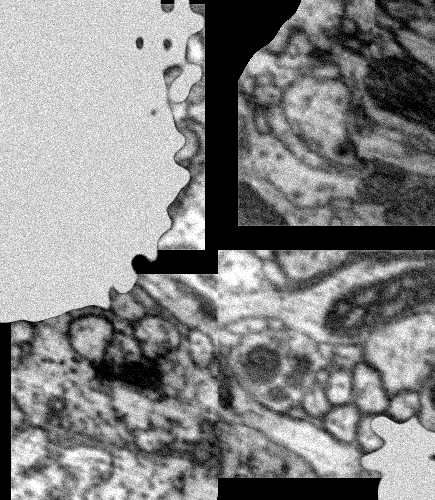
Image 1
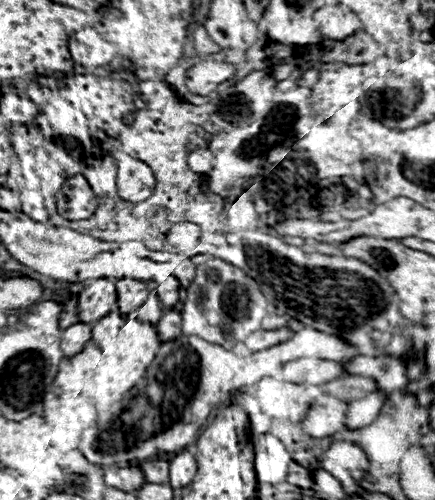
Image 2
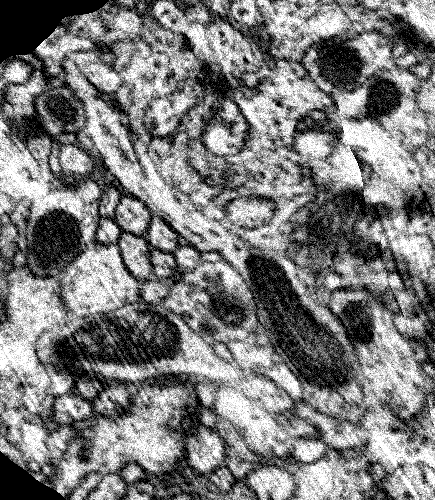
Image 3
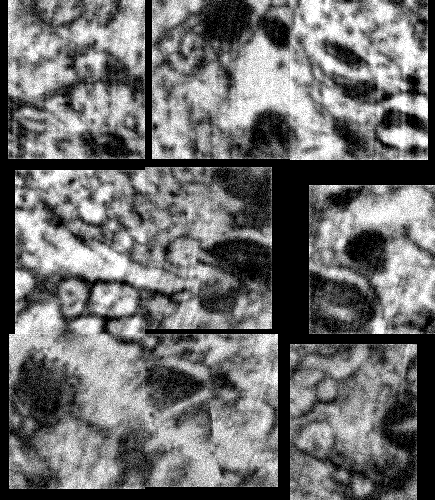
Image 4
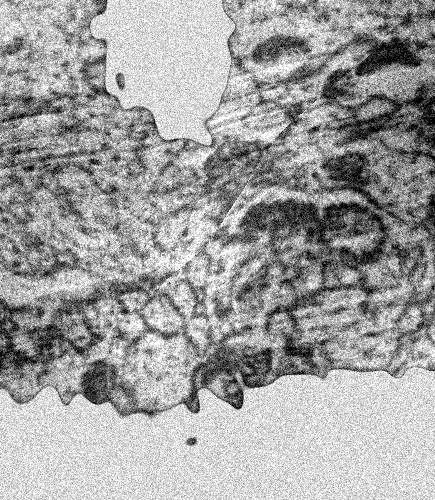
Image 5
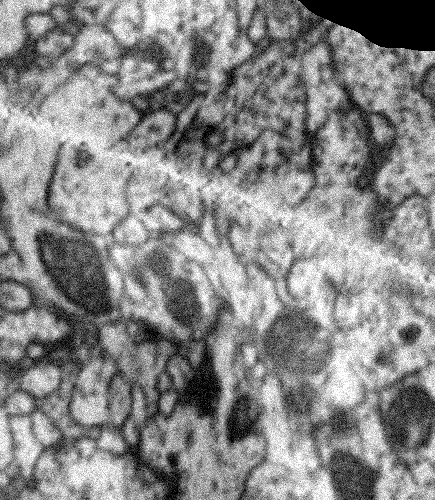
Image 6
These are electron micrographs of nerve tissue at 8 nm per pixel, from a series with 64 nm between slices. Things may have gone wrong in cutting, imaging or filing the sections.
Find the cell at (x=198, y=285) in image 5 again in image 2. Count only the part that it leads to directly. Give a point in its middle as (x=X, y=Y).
(x=185, y=271)

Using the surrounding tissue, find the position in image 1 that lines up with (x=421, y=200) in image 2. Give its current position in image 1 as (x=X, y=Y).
(x=282, y=202)

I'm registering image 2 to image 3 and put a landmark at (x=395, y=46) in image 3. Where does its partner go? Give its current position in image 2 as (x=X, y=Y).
(x=278, y=71)

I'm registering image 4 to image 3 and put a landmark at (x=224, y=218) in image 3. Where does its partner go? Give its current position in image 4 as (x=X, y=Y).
(x=168, y=264)

